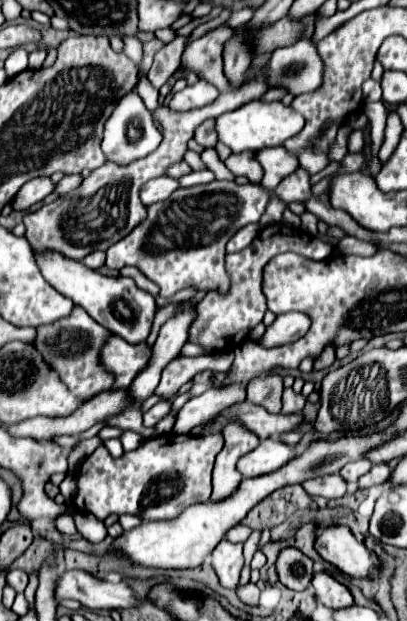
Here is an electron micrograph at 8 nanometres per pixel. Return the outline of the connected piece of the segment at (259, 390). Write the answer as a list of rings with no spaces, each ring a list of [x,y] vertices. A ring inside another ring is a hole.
[[[272,375],[268,379],[256,379],[248,385],[248,401],[262,405],[268,413],[282,413],[282,377]]]

